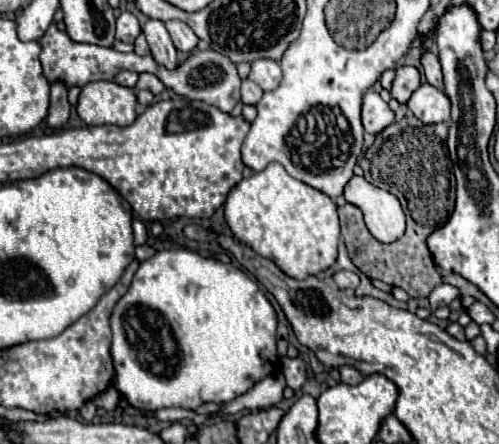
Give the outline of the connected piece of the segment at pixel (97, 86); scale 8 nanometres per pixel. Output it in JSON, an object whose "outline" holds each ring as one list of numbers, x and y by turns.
{"outline":[[89,82,81,88,77,114,85,124,115,124,129,126,135,118,137,96,131,88,119,86,117,82]]}

